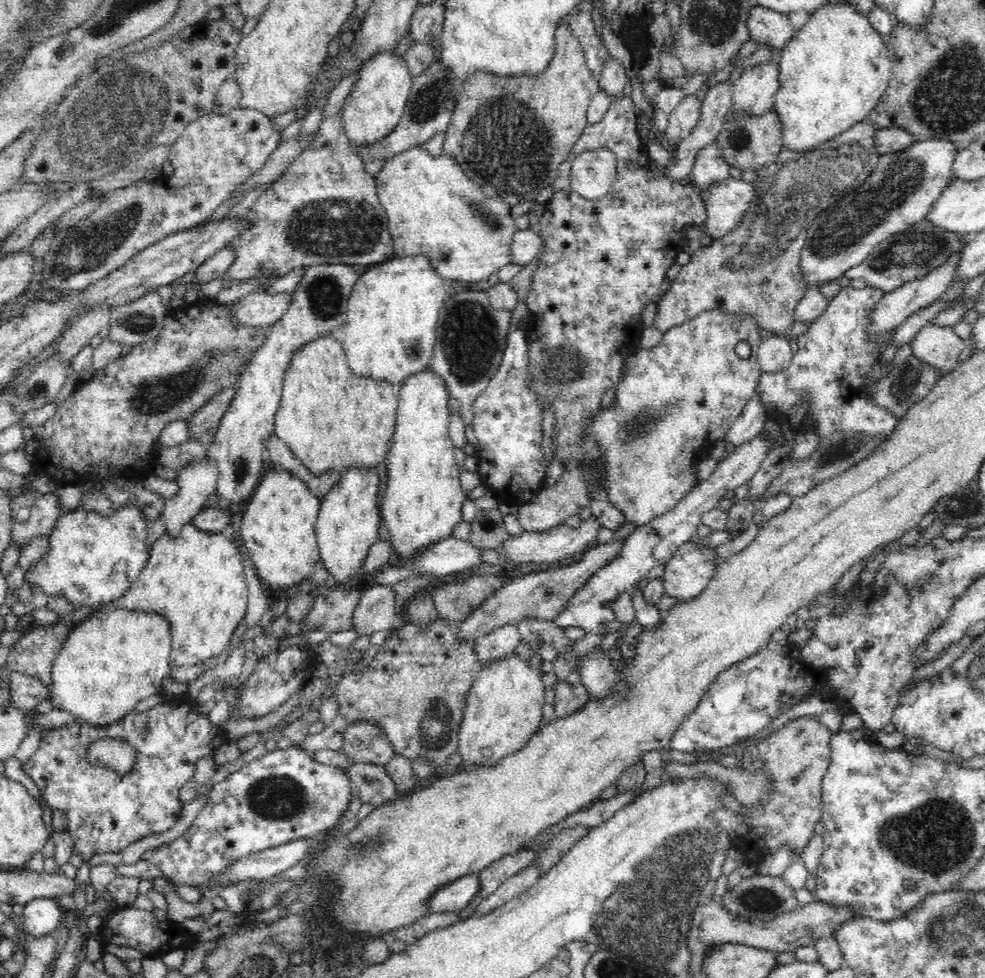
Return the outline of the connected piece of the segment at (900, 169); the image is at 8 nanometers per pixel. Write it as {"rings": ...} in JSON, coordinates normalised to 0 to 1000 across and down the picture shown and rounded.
{"rings":[[[945,142],[937,145],[930,144],[917,154],[893,158],[886,176],[877,183],[876,187],[869,192],[864,192],[853,204],[830,219],[822,229],[823,234],[811,266],[814,289],[822,293],[834,292],[855,284],[863,273],[871,272],[891,248],[938,225],[948,206],[952,204],[966,183],[968,166],[972,157],[973,154],[964,143]]]}

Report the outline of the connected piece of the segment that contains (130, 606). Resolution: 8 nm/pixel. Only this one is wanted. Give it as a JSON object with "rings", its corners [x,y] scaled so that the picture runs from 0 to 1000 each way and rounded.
{"rings":[[[196,535],[187,536],[181,550],[166,544],[162,552],[154,558],[148,580],[140,589],[140,593],[118,613],[103,618],[94,626],[93,631],[116,625],[129,623],[132,625],[158,626],[166,630],[172,637],[175,649],[175,681],[195,681],[221,671],[234,656],[236,647],[244,636],[248,635],[252,626],[253,597],[249,590],[245,562],[239,554],[232,552],[230,545],[211,545],[200,540]]]}

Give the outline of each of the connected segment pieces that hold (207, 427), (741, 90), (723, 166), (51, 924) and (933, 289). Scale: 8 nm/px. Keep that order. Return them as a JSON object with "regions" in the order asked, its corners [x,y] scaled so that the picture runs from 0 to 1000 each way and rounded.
{"regions":[[[[239,398],[229,399],[214,405],[199,421],[188,430],[191,434],[192,448],[199,452],[207,452],[211,456],[216,452],[221,435],[234,415]]],[[[791,61],[755,72],[743,90],[741,113],[759,113],[763,118],[775,118],[787,105],[792,83]]],[[[726,146],[713,151],[707,157],[706,167],[702,176],[702,183],[711,193],[720,193],[725,187],[741,181],[741,170],[731,156],[731,150]]],[[[36,918],[24,925],[24,951],[42,958],[53,953],[65,939],[65,929],[54,918]]],[[[976,259],[965,260],[954,272],[944,275],[942,282],[916,290],[915,293],[910,293],[906,299],[898,299],[884,319],[881,345],[892,347],[897,340],[911,337],[920,325],[925,324],[925,321],[952,307],[960,299],[960,294],[969,288],[975,262]]]]}

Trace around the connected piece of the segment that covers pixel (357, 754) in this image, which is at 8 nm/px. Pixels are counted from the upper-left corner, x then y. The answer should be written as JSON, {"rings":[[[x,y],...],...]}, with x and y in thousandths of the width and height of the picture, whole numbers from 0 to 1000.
{"rings":[[[359,738],[349,748],[346,765],[357,780],[380,781],[391,784],[401,773],[399,761],[379,738]]]}

